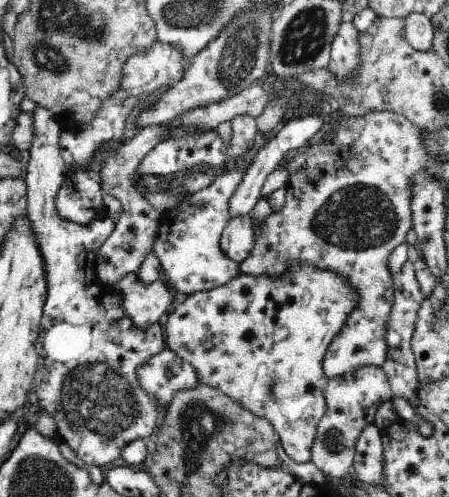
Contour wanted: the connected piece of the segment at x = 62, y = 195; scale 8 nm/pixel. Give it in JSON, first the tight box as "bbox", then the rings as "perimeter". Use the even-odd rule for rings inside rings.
{"bbox":[55,171,104,225],"perimeter":[[[93,171],[72,172],[72,177],[65,178],[56,192],[55,205],[57,213],[67,221],[89,225],[97,216],[97,209],[104,209],[103,195],[98,176]]]}

